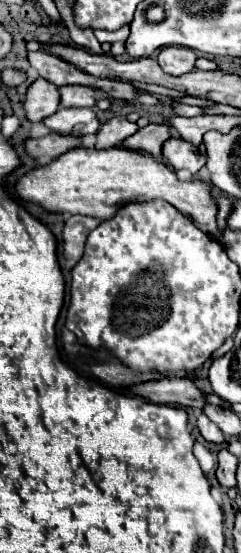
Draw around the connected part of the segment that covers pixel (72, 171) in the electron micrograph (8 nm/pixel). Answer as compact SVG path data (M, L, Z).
M122 147L112 149L74 149L64 153L60 159L52 161L46 167L38 167L24 175L16 185L18 195L24 201L40 203L44 209L52 213L64 215L88 215L100 221L112 219L120 205L132 201L148 201L148 199L164 199L180 209L194 225L198 225L210 237L220 239L222 233L216 223L218 201L212 195L212 185L206 181L180 181L172 167L166 163Z

